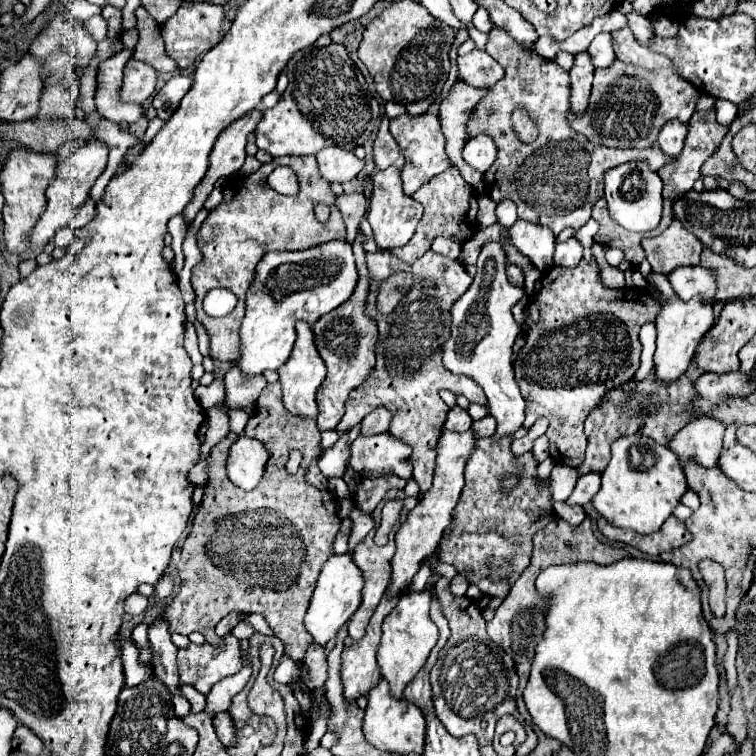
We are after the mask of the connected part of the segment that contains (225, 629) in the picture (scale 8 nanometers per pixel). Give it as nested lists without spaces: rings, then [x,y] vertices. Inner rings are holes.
[[[228,614],[226,618],[222,618],[222,620],[216,624],[216,634],[218,634],[218,636],[226,636],[242,618],[244,618],[244,614]]]

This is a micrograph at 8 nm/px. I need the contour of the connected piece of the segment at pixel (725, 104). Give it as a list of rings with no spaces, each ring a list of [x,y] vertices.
[[[716,99],[714,109],[717,121],[721,125],[729,126],[735,119],[739,108],[726,100]]]

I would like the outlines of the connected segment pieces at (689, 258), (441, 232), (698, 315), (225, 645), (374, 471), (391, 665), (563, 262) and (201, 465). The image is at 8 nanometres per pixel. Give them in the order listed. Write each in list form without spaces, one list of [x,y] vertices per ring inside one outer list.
[[[674,220],[660,236],[644,238],[642,248],[652,270],[668,274],[678,266],[696,266],[704,246],[694,234],[682,228],[682,222]]]
[[[450,166],[442,174],[434,176],[430,182],[426,182],[420,190],[416,190],[412,194],[412,198],[424,206],[424,216],[422,216],[422,220],[418,224],[418,230],[412,236],[412,240],[406,246],[402,246],[400,250],[392,250],[406,264],[412,264],[426,250],[430,250],[432,240],[436,236],[452,236],[452,238],[464,242],[464,240],[472,238],[474,232],[478,230],[478,222],[476,222],[478,202],[476,202],[476,196],[472,192],[472,186],[464,182],[464,178],[460,176],[460,172],[454,166]]]
[[[658,290],[650,292],[652,300],[656,300],[656,304],[660,304],[660,312],[656,314],[656,330],[658,330],[658,340],[656,340],[656,356],[654,356],[654,364],[656,364],[656,376],[662,382],[674,382],[676,378],[680,378],[686,368],[690,366],[696,346],[702,338],[704,332],[710,330],[710,326],[714,324],[714,314],[712,314],[712,304],[704,304],[702,298],[692,298],[688,302],[682,302],[680,298],[664,298]]]
[[[228,634],[220,646],[190,644],[178,650],[180,682],[192,684],[202,694],[208,694],[216,682],[234,676],[240,668],[240,646],[232,634]]]
[[[388,432],[370,438],[358,436],[350,450],[350,466],[364,478],[396,474],[404,480],[410,480],[412,476],[412,464],[408,462],[412,448],[398,438],[392,438]]]
[[[424,588],[422,592],[408,590],[400,596],[394,610],[384,618],[384,624],[382,624],[384,634],[378,650],[378,668],[380,668],[380,678],[390,684],[390,694],[396,700],[404,698],[406,684],[418,674],[418,670],[424,666],[430,650],[436,644],[438,630],[434,622],[428,618],[430,602],[432,602],[432,596],[428,588]]]
[[[568,238],[566,242],[556,244],[556,250],[554,250],[554,266],[574,268],[574,266],[580,264],[580,260],[582,260],[582,246],[580,246],[578,240]]]
[[[206,457],[190,469],[188,473],[188,480],[192,485],[194,485],[194,487],[199,487],[206,483],[206,480],[208,479],[208,466],[208,457]]]

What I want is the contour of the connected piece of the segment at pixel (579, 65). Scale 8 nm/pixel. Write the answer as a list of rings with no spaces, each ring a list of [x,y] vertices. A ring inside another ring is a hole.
[[[576,54],[574,66],[570,70],[570,112],[582,116],[588,110],[588,98],[592,88],[592,74],[594,66],[588,54]]]

